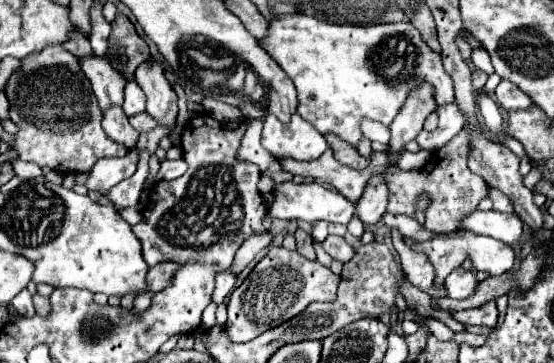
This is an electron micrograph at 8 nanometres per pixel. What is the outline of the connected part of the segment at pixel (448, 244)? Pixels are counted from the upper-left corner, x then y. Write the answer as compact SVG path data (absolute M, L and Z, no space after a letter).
M460 229L458 235L454 235L454 237L436 237L434 241L428 241L428 243L414 243L412 249L418 251L418 253L424 253L428 257L428 261L432 263L432 267L436 271L436 277L434 277L434 287L436 289L442 287L448 273L454 271L456 267L460 267L466 257L472 257L472 263L474 263L476 271L484 271L488 275L502 275L502 273L510 271L512 265L514 265L514 259L516 259L510 245L506 245L502 241L496 241L492 237L468 233L464 229Z

